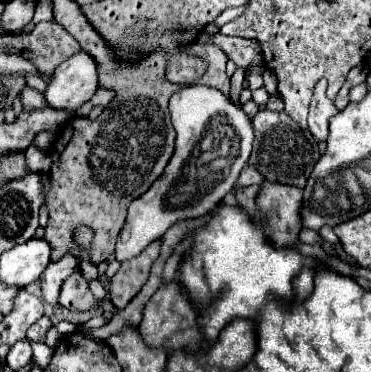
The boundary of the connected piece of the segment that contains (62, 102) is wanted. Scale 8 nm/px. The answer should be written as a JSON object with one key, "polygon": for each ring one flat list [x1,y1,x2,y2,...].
{"polygon":[[79,50,69,60,59,64,53,80,47,86,45,98,51,108,75,112,81,104,91,100,99,88,99,66,91,54]]}

